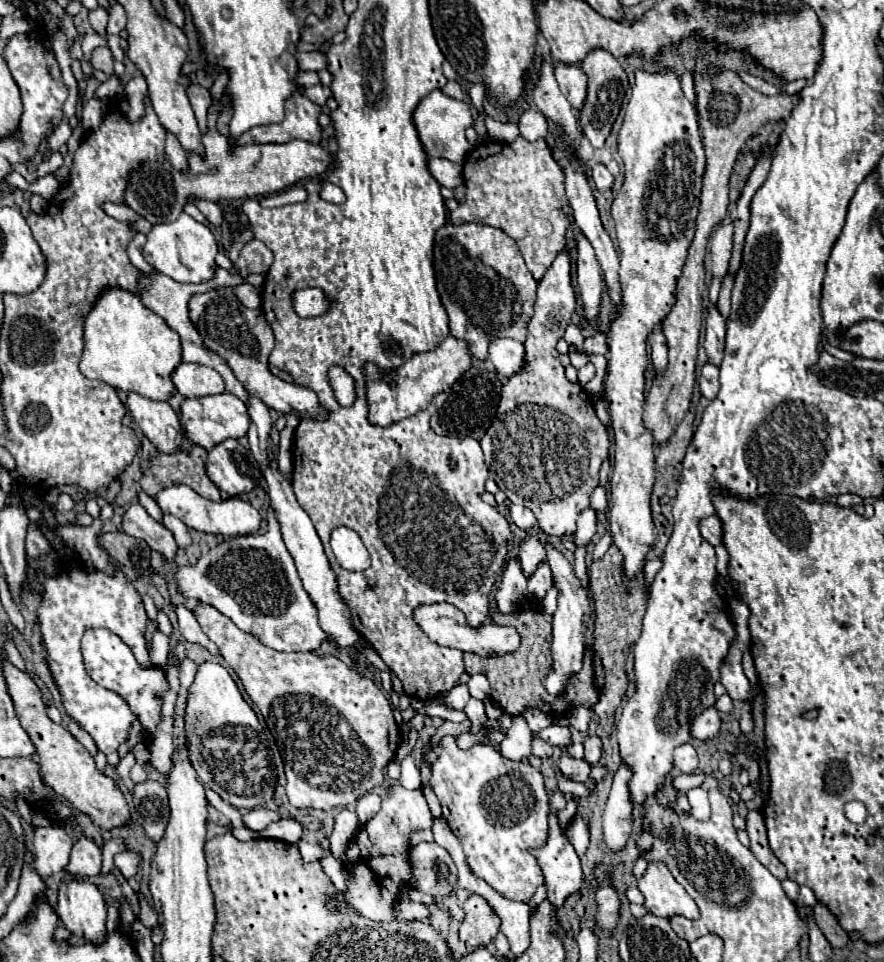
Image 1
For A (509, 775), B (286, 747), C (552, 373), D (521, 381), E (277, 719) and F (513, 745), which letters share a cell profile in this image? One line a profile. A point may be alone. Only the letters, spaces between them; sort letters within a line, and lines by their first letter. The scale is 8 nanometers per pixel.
A
B E
C D
F

